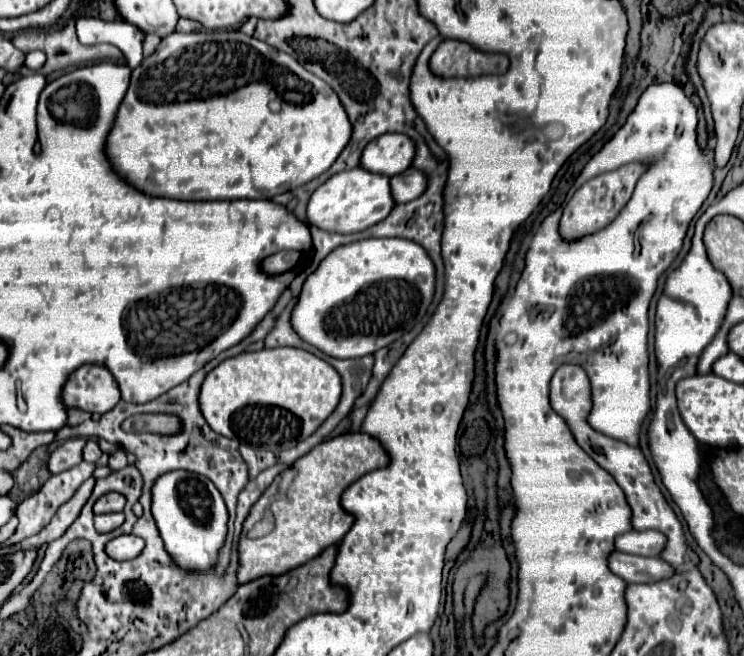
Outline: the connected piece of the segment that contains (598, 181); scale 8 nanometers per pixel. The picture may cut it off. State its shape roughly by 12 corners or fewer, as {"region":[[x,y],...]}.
{"region":[[646,163],[586,181],[560,219],[576,239],[604,229],[630,199]]}

